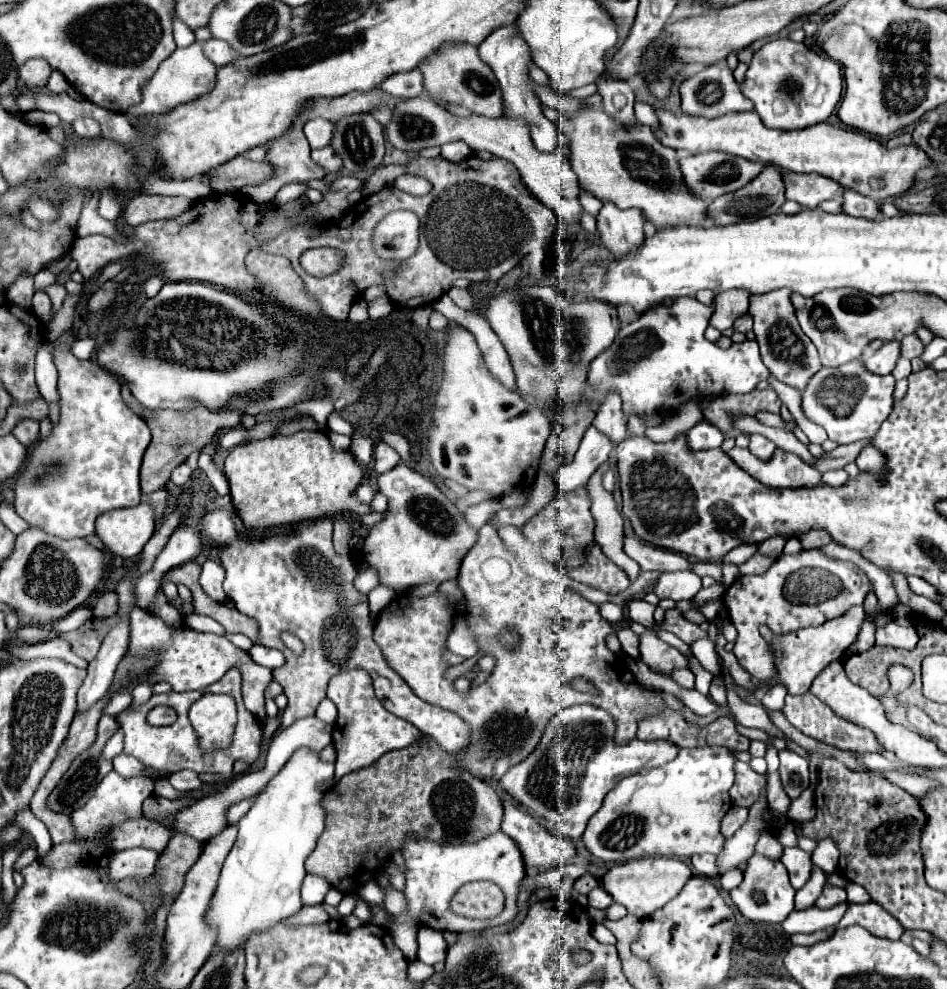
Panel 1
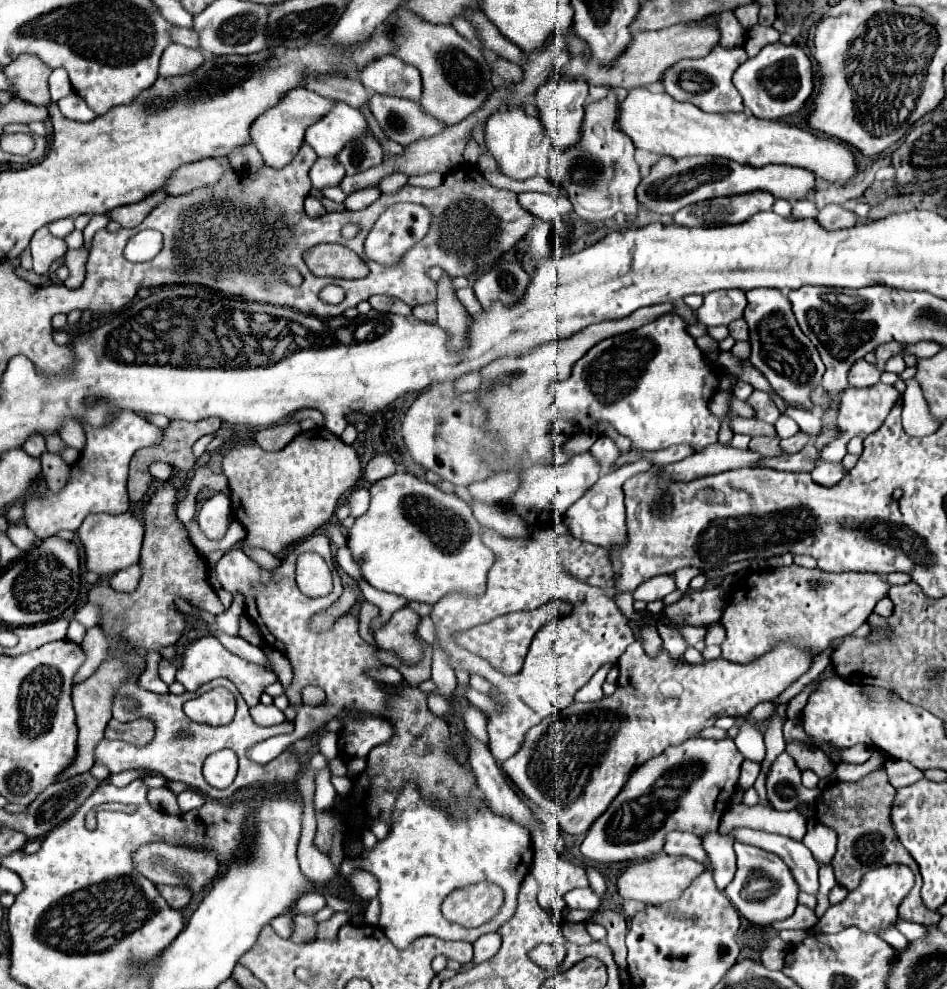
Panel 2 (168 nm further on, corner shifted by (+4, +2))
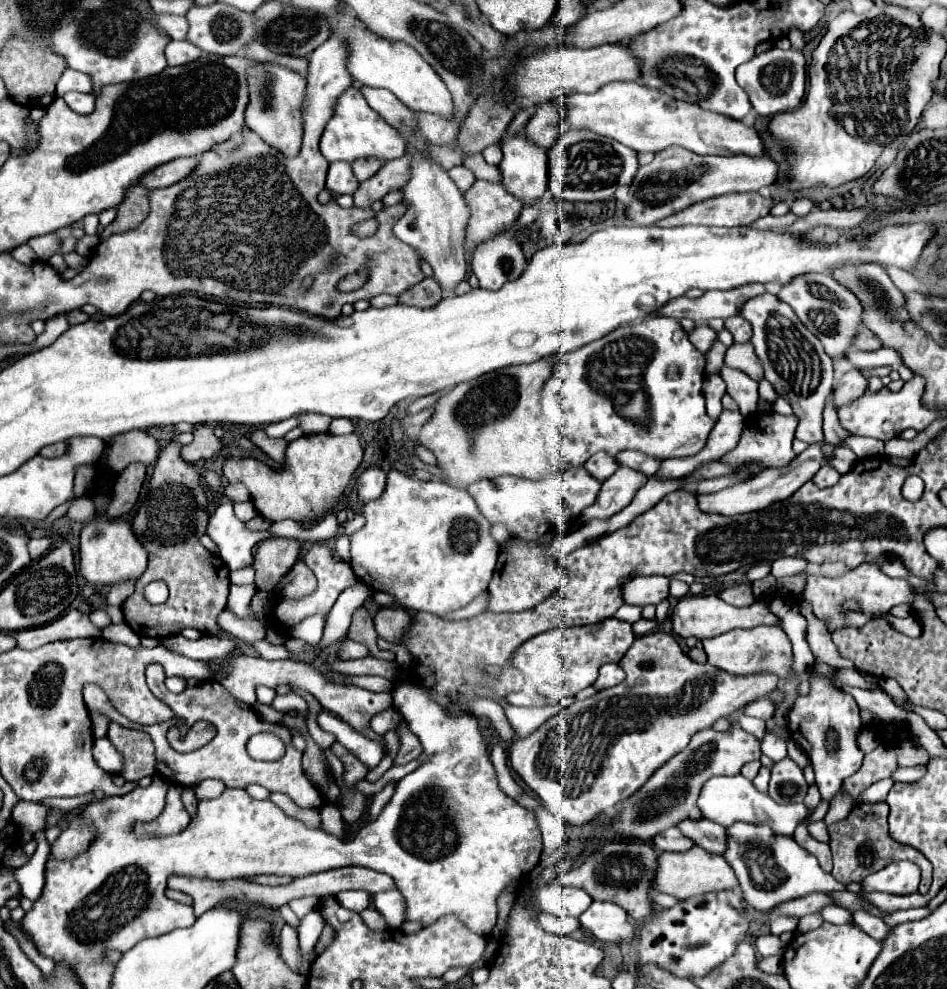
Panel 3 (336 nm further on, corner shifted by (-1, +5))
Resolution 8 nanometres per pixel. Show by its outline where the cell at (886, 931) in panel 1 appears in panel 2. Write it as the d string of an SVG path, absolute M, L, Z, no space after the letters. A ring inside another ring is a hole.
M888 864L888 866L874 868L862 876L858 888L848 892L844 902L830 906L826 910L826 914L816 924L816 932L836 934L836 932L842 932L850 926L856 926L862 932L876 932L876 930L888 928L896 922L898 906L900 906L902 898L912 890L912 886L914 886L914 874L904 864ZM886 882L890 882L890 886Z

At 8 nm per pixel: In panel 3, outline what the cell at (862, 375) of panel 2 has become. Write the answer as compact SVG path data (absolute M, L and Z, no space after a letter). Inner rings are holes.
M857 367L849 369L845 375L839 377L839 381L835 383L835 403L839 403L839 407L843 403L849 403L851 399L857 399L859 395L863 395L869 389L869 379L865 377L865 373Z

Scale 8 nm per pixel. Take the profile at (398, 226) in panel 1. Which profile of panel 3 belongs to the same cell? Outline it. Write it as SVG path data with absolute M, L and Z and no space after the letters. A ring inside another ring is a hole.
M401 131L407 141L407 151L415 155L413 171L409 183L403 187L403 201L407 203L405 215L393 225L393 235L415 247L421 257L433 267L435 281L443 289L443 297L453 297L455 287L467 277L467 255L465 255L465 225L469 219L469 209L457 185L449 179L447 171L443 171L437 163L425 161L421 151L425 149L425 141L417 135L407 135Z

